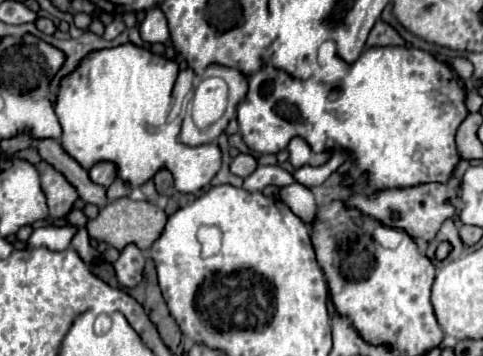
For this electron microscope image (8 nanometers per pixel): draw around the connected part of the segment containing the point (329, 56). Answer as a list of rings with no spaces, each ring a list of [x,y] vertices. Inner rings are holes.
[[[325,42],[318,50],[318,61],[323,76],[315,82],[303,82],[289,78],[287,72],[265,64],[249,76],[249,92],[237,108],[239,130],[245,144],[257,154],[277,154],[287,148],[293,136],[301,136],[315,152],[325,150],[349,150],[355,158],[355,166],[369,174],[369,186],[373,190],[405,188],[423,182],[449,182],[459,162],[455,146],[455,132],[467,116],[465,90],[453,70],[435,60],[431,54],[417,48],[381,46],[365,50],[353,66],[347,66],[337,54],[335,44]],[[341,88],[341,94],[331,100],[331,90]]]

